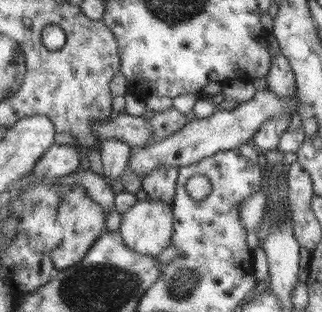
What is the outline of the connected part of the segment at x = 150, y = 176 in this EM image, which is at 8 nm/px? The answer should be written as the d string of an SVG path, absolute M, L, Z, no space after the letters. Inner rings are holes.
M166 166L154 168L141 178L141 188L148 198L164 200L164 203L172 205L171 199L175 190L178 166Z

